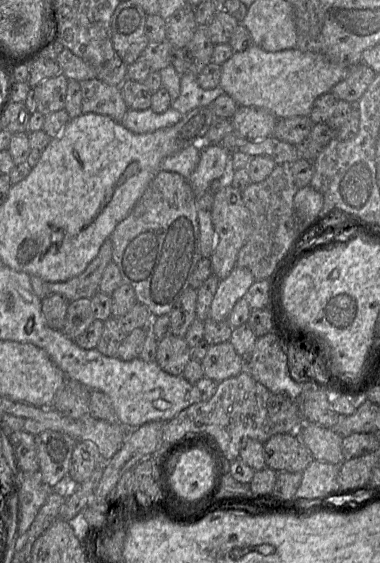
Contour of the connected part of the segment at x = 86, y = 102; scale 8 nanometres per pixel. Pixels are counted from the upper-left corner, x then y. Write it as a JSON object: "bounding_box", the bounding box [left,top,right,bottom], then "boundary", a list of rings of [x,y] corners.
{"bounding_box":[80,78,128,122],"boundary":[[[93,78],[80,81],[80,88],[82,114],[101,114],[121,122],[128,107],[121,95],[120,86]]]}

